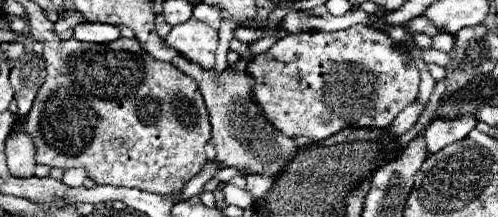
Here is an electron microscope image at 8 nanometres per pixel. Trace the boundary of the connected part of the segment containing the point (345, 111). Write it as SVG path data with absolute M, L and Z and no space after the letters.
M353 25L333 33L289 33L279 39L267 53L257 55L247 65L247 75L255 79L253 99L279 133L287 137L309 137L311 141L327 139L345 127L385 129L403 107L417 99L419 69L411 55L401 49L387 31L373 29L371 25Z

